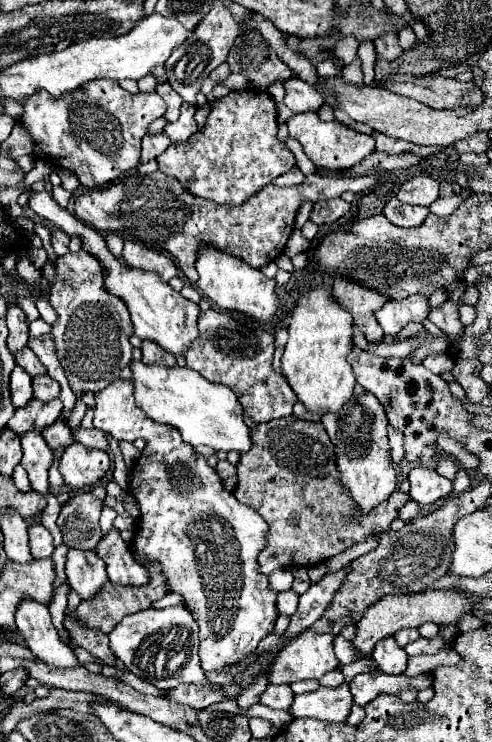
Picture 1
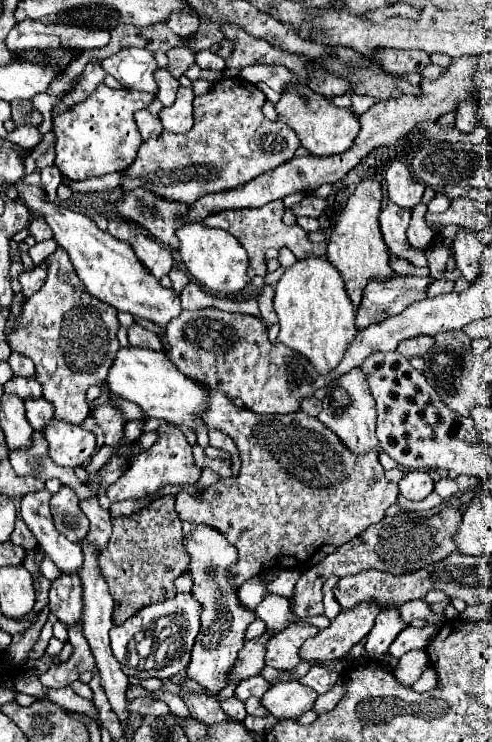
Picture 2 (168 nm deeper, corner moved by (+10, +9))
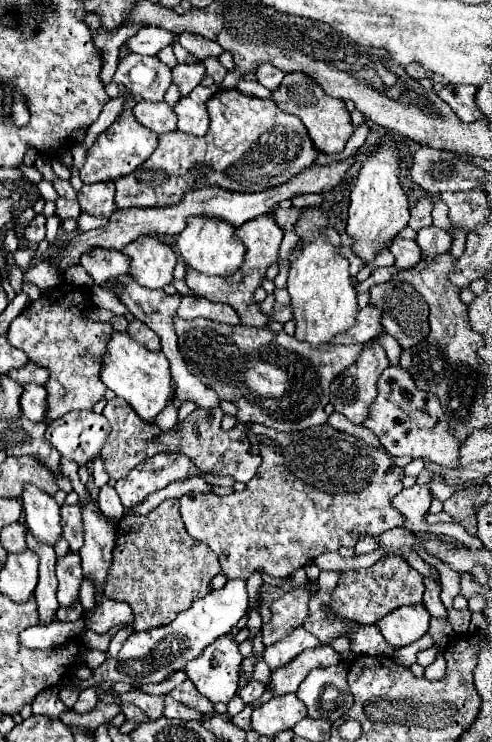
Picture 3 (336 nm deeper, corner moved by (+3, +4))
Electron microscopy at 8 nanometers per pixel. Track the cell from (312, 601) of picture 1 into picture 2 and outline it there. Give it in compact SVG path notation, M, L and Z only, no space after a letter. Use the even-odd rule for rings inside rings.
M265 631L261 637L257 639L251 639L245 643L245 647L241 649L239 653L239 659L237 663L233 665L233 671L229 673L229 679L227 683L239 683L247 677L253 677L253 675L261 675L263 667L265 667L265 643L273 637L275 633L271 631Z

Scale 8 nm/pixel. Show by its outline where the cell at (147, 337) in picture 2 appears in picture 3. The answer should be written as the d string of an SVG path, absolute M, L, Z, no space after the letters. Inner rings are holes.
M132 320L130 324L128 324L128 330L126 330L136 342L140 342L140 344L144 344L148 350L152 350L152 352L156 352L156 350L160 350L160 338L146 326L146 324L142 324L140 320Z

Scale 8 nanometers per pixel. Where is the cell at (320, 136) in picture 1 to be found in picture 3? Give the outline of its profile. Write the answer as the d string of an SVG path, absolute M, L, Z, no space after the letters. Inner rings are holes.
M288 72L284 76L284 80L280 82L280 88L272 90L272 100L276 102L276 106L286 112L286 114L294 114L298 116L304 126L308 128L308 134L314 142L314 146L324 152L324 154L334 154L334 152L342 152L348 138L352 136L352 124L350 124L350 112L346 110L344 102L338 98L328 96L320 86L314 84L316 80L312 80L310 76L302 74L302 72Z

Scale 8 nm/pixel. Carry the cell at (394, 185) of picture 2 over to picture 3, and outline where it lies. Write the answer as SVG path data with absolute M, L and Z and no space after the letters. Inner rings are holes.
M430 198L418 200L418 202L412 206L412 210L410 210L410 222L408 222L408 224L410 224L416 232L418 232L420 228L424 228L424 226L432 226L432 216L430 216L432 208L434 208L434 204L432 204Z

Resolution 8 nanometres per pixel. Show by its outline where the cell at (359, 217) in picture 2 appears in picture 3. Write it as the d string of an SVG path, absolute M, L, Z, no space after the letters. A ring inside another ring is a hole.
M378 146L362 164L360 174L350 192L348 210L348 234L356 240L352 246L360 258L374 260L374 256L386 248L388 240L394 238L410 218L410 202L400 186L400 162L402 156L394 146Z

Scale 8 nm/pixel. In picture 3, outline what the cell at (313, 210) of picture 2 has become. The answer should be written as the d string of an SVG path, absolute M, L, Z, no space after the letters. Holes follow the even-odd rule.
M274 208L274 210L268 212L268 214L272 214L272 218L276 220L276 224L280 224L280 228L282 228L284 232L288 232L288 230L294 230L294 224L296 224L296 220L298 220L298 216L300 216L300 210L298 210L298 208L288 208L288 210Z

